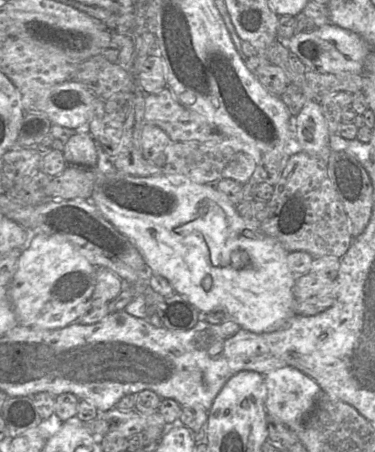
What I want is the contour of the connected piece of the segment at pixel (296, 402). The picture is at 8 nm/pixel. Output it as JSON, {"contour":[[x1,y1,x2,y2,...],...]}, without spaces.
{"contour":[[282,367,264,375,267,413,285,425,303,421,314,409,322,390,308,375]]}

